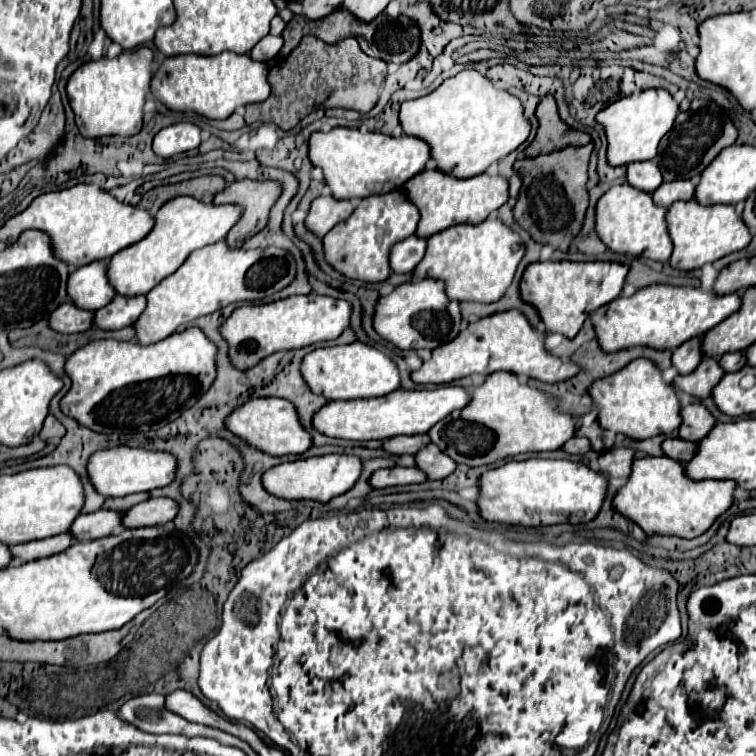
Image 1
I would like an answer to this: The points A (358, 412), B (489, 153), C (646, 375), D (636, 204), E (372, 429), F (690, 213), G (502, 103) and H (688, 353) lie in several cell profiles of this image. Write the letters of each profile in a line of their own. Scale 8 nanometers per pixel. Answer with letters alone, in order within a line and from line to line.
A E
B G
C
D
F
H

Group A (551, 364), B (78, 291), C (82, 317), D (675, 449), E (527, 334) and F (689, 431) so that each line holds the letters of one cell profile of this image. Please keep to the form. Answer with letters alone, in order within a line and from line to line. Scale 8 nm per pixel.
A E
B
C
D
F

